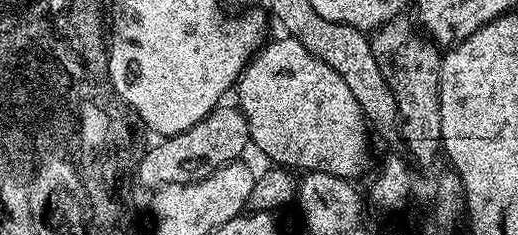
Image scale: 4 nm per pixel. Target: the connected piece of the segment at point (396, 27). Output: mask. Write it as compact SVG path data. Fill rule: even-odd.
M406 18L389 20L381 30L373 33L371 49L379 63L383 78L396 98L400 144L406 147L405 155L422 168L430 168L442 152L440 134L440 70L443 53Z

